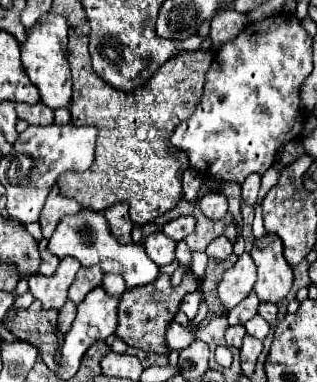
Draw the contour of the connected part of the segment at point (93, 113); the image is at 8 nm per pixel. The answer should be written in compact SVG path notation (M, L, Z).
M73 29L69 33L69 67L73 75L73 99L71 99L71 119L73 125L93 125L99 129L97 137L97 153L93 165L85 173L65 173L59 177L57 185L61 189L63 197L75 199L81 209L93 209L103 213L105 209L127 203L129 205L129 217L135 225L145 227L147 223L161 217L165 211L173 209L181 197L183 197L183 173L189 169L189 157L185 153L177 153L173 145L169 145L169 133L185 121L185 117L191 117L193 109L201 103L203 85L205 85L205 73L209 71L209 65L213 63L213 53L205 51L181 51L173 59L169 59L141 89L133 93L121 93L107 85L91 67L89 57L89 39L77 35Z

